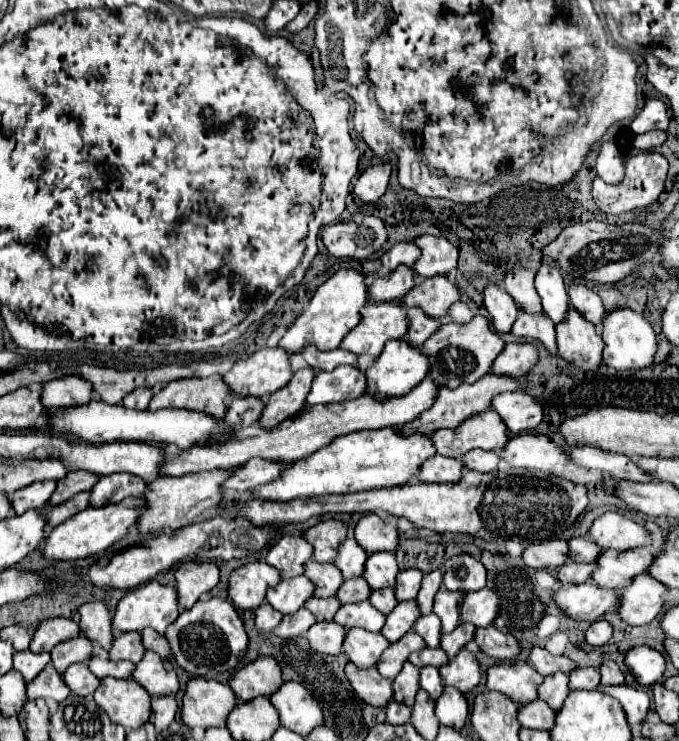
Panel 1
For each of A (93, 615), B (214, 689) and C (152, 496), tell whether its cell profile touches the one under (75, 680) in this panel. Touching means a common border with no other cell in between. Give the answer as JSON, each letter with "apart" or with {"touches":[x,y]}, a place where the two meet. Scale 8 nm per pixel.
{"A":"apart","B":"apart","C":"apart"}

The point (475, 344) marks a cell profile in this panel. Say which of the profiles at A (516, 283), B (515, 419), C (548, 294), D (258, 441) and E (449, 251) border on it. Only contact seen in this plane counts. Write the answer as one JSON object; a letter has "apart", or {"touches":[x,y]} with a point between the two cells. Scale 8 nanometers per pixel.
{"A":"apart","B":"apart","C":"apart","D":{"touches":[433,381]},"E":"apart"}

